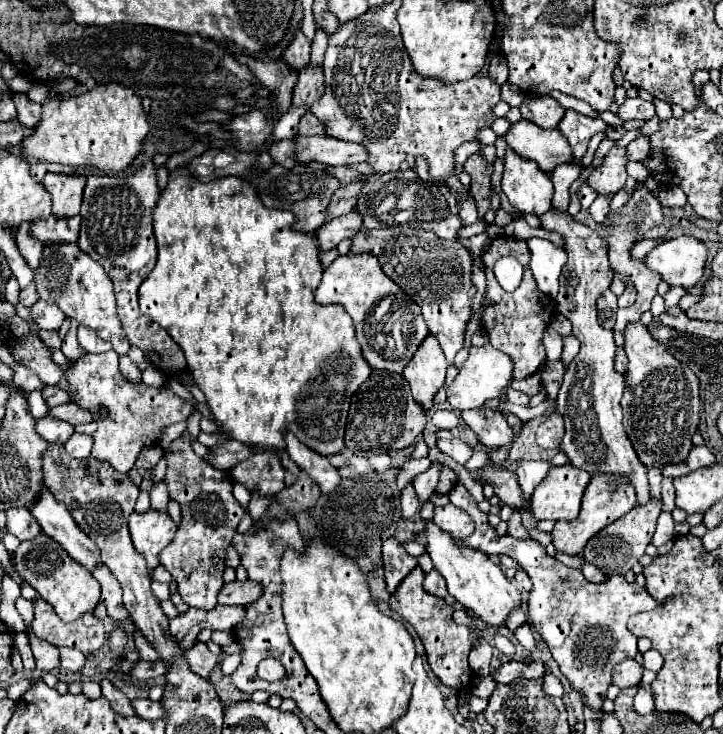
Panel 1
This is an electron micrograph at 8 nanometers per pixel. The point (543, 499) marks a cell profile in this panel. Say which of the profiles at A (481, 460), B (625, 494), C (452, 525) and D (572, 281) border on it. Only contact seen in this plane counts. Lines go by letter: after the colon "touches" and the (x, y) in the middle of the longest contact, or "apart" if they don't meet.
A: apart
B: touches (580, 505)
C: apart
D: touches (580, 469)

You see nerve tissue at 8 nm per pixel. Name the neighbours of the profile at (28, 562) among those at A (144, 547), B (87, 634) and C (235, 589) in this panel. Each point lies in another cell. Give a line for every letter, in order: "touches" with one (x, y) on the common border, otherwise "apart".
A: apart
B: touches (59, 617)
C: apart

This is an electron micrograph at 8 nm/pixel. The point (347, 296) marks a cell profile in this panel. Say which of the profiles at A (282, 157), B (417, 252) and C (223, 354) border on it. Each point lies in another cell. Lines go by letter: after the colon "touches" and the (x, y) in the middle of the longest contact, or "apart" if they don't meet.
A: apart
B: touches (397, 285)
C: touches (348, 316)

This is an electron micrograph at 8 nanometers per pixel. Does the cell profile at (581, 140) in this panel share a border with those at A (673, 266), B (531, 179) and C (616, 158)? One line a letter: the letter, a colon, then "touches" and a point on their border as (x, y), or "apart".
A: apart
B: apart
C: apart

